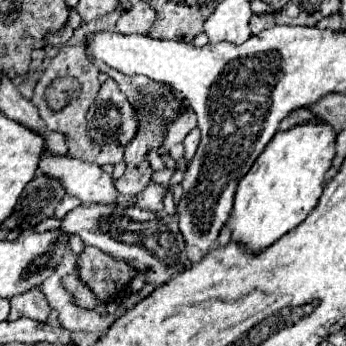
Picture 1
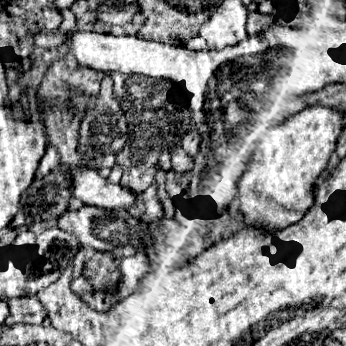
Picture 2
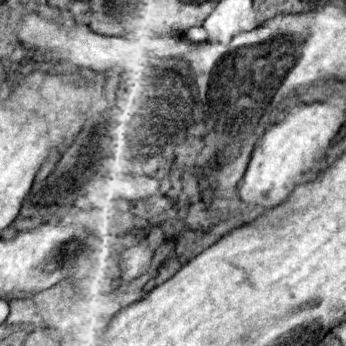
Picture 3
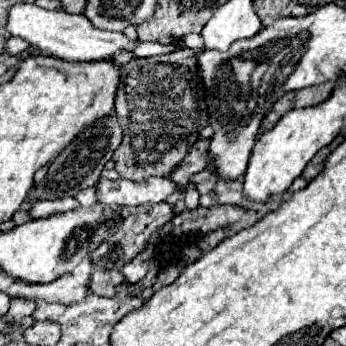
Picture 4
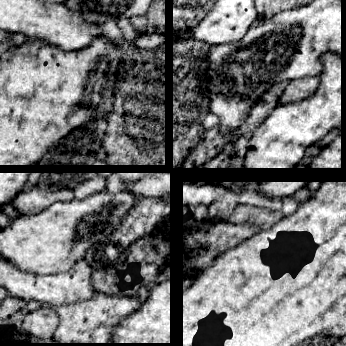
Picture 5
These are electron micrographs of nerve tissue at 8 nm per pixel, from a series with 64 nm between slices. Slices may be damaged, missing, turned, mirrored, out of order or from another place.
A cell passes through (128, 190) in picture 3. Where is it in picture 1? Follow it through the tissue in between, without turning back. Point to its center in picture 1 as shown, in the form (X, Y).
(94, 186)

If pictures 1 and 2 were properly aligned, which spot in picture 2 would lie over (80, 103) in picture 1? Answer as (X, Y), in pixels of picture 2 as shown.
(78, 107)

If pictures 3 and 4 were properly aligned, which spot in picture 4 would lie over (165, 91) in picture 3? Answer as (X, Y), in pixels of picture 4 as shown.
(164, 97)

